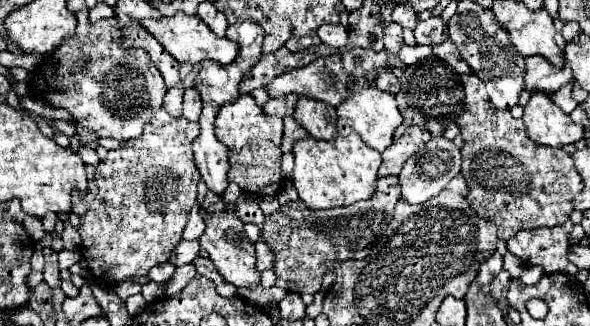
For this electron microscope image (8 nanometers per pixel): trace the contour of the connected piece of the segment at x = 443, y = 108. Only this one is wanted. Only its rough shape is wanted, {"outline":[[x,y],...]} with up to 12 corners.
{"outline":[[435,55],[395,71],[399,139],[437,137],[463,111],[461,75]]}

